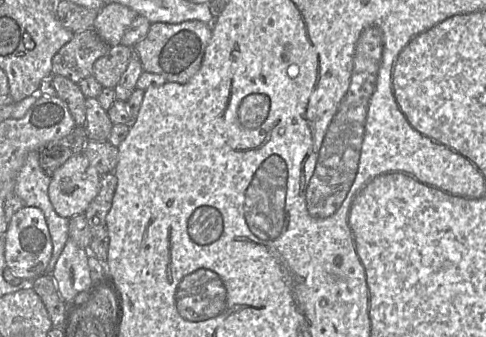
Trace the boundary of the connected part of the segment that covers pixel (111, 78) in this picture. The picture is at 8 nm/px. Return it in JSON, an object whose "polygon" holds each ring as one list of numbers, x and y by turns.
{"polygon":[[119,44,98,58,93,66,93,77,104,88,114,89,126,71,132,56,132,47]]}

